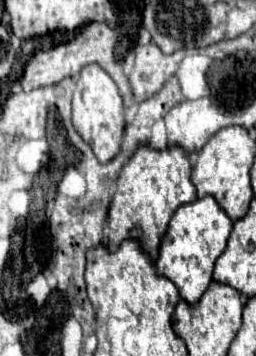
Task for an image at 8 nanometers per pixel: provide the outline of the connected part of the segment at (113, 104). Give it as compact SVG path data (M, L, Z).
M97 63L83 67L77 77L77 89L73 95L73 125L83 141L91 145L101 163L111 161L119 153L125 131L125 107L115 81Z

